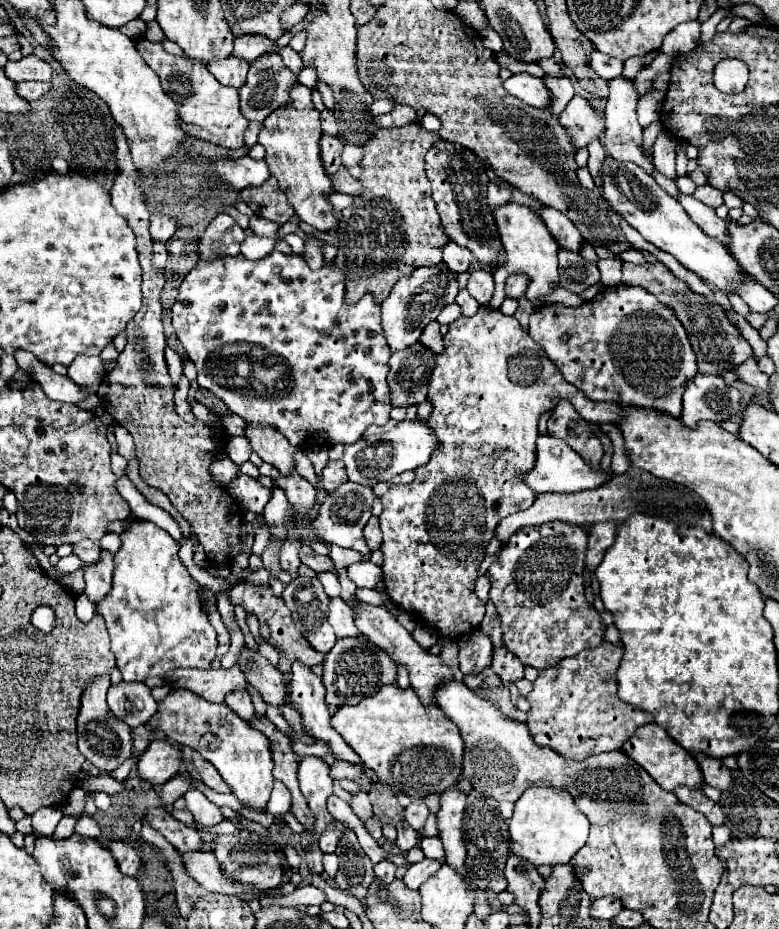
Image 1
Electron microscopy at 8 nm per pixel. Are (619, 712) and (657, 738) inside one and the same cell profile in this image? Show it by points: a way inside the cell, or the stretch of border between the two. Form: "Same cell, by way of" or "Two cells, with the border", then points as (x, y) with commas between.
Two cells, with the border (620, 749), (623, 746), (623, 743), (627, 741), (627, 739), (631, 737), (631, 735), (641, 725), (651, 724), (654, 722)

